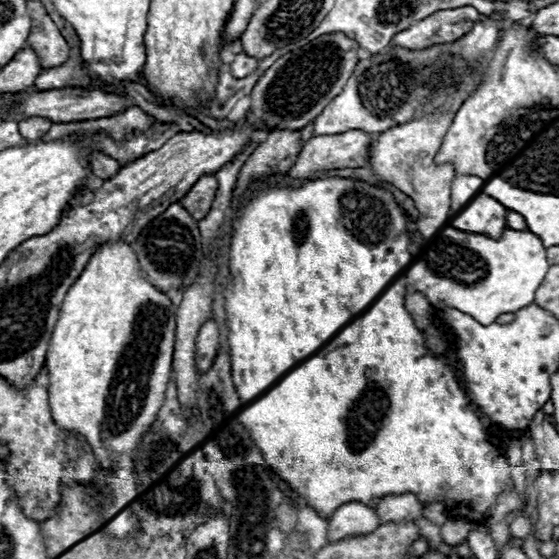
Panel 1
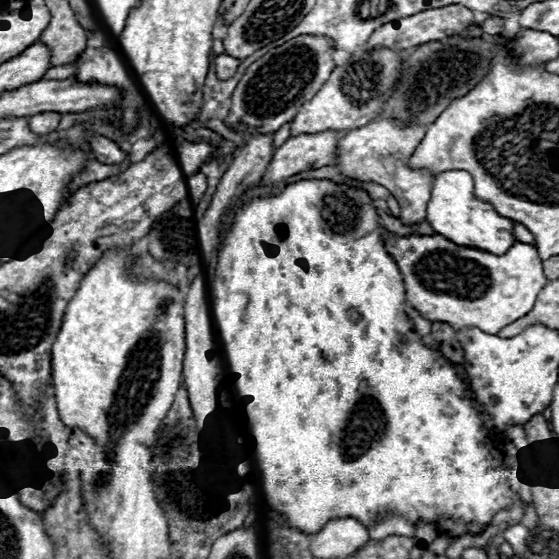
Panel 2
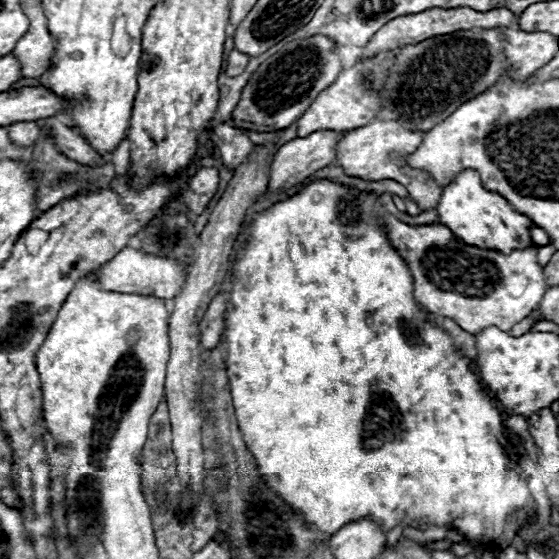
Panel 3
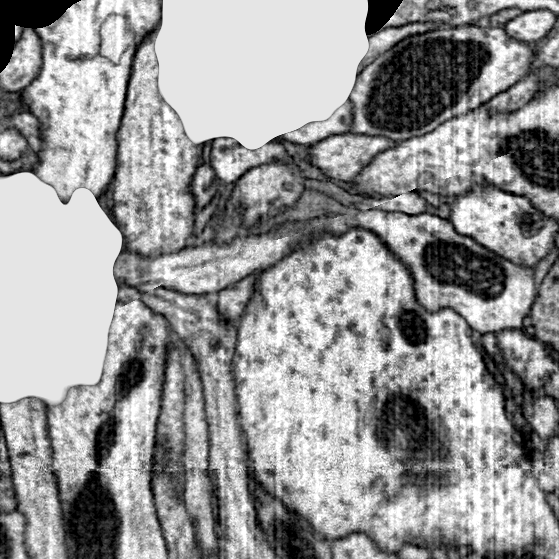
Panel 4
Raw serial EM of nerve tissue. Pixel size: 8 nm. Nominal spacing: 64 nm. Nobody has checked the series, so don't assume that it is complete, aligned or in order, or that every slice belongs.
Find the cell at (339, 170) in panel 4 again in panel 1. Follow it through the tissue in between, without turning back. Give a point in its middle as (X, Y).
(404, 156)

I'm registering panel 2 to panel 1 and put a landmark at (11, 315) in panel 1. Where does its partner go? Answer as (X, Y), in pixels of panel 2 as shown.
(18, 309)

